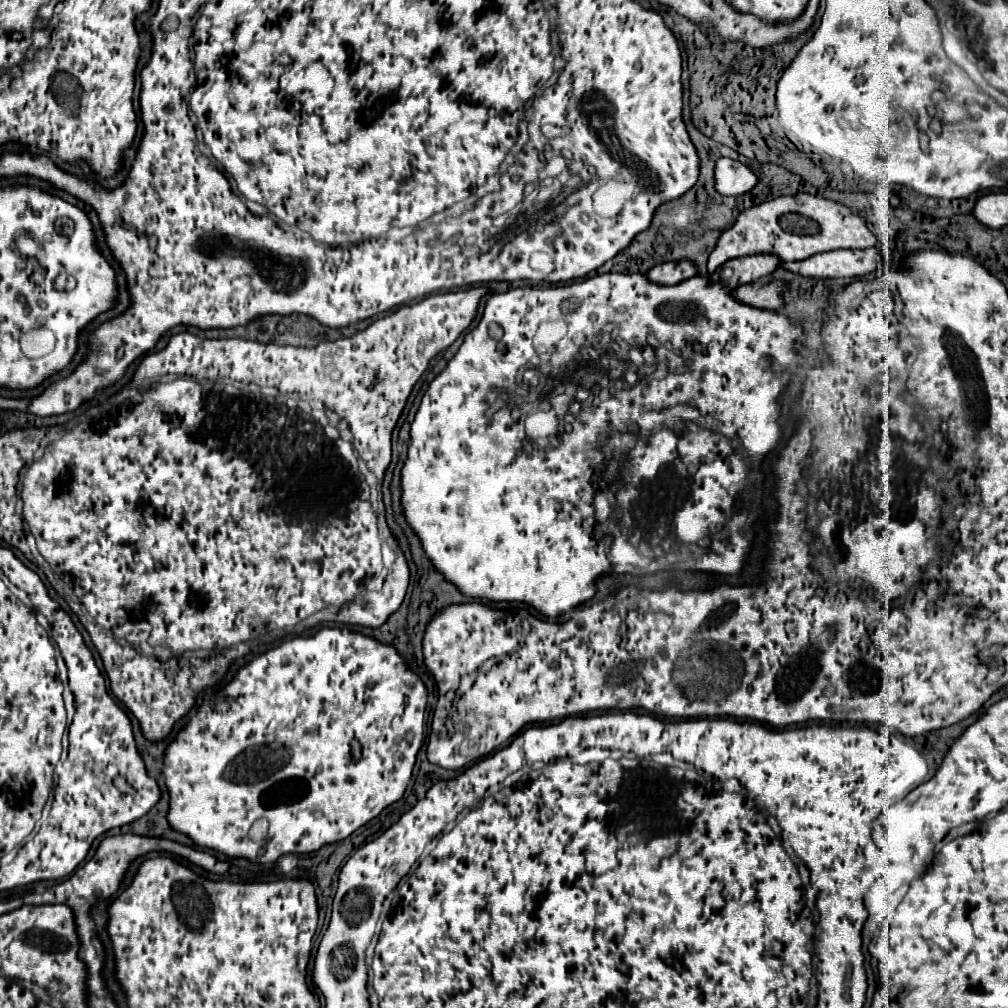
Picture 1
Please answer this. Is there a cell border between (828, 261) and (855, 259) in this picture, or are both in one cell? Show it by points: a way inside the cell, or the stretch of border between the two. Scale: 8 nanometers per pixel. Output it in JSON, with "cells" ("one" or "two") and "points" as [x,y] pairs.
{"cells":"one","points":[[842,256]]}

